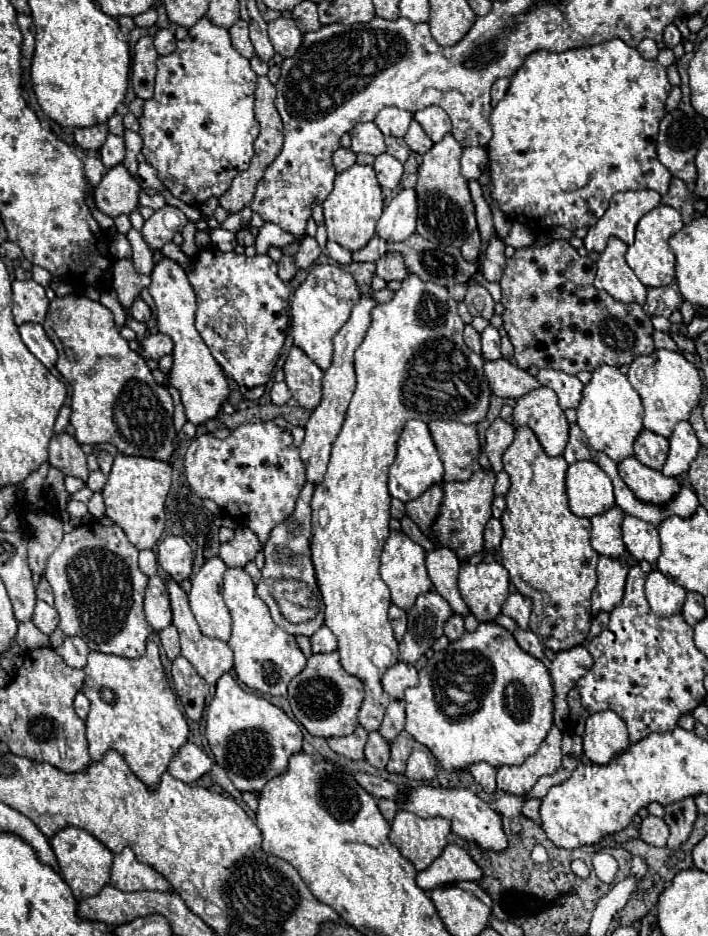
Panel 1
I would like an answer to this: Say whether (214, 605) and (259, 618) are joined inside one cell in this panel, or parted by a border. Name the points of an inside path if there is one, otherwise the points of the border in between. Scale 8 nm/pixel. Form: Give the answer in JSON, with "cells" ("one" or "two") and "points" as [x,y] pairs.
{"cells":"two","points":[[227,642],[232,633],[232,617],[229,608],[225,605],[221,587],[223,575],[228,566]]}

